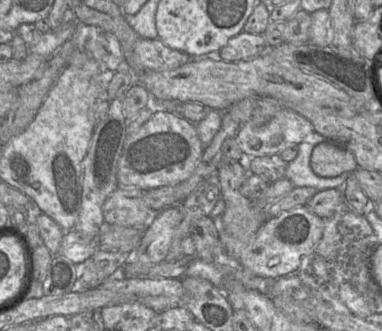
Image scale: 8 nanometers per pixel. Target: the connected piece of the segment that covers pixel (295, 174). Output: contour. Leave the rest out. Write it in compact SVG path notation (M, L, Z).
M313 132L298 145L297 157L287 163L285 178L289 179L295 187L311 187L317 191L334 189L343 186L349 173L343 173L334 178L324 178L317 176L311 166L311 154L315 146L328 141L324 136Z

